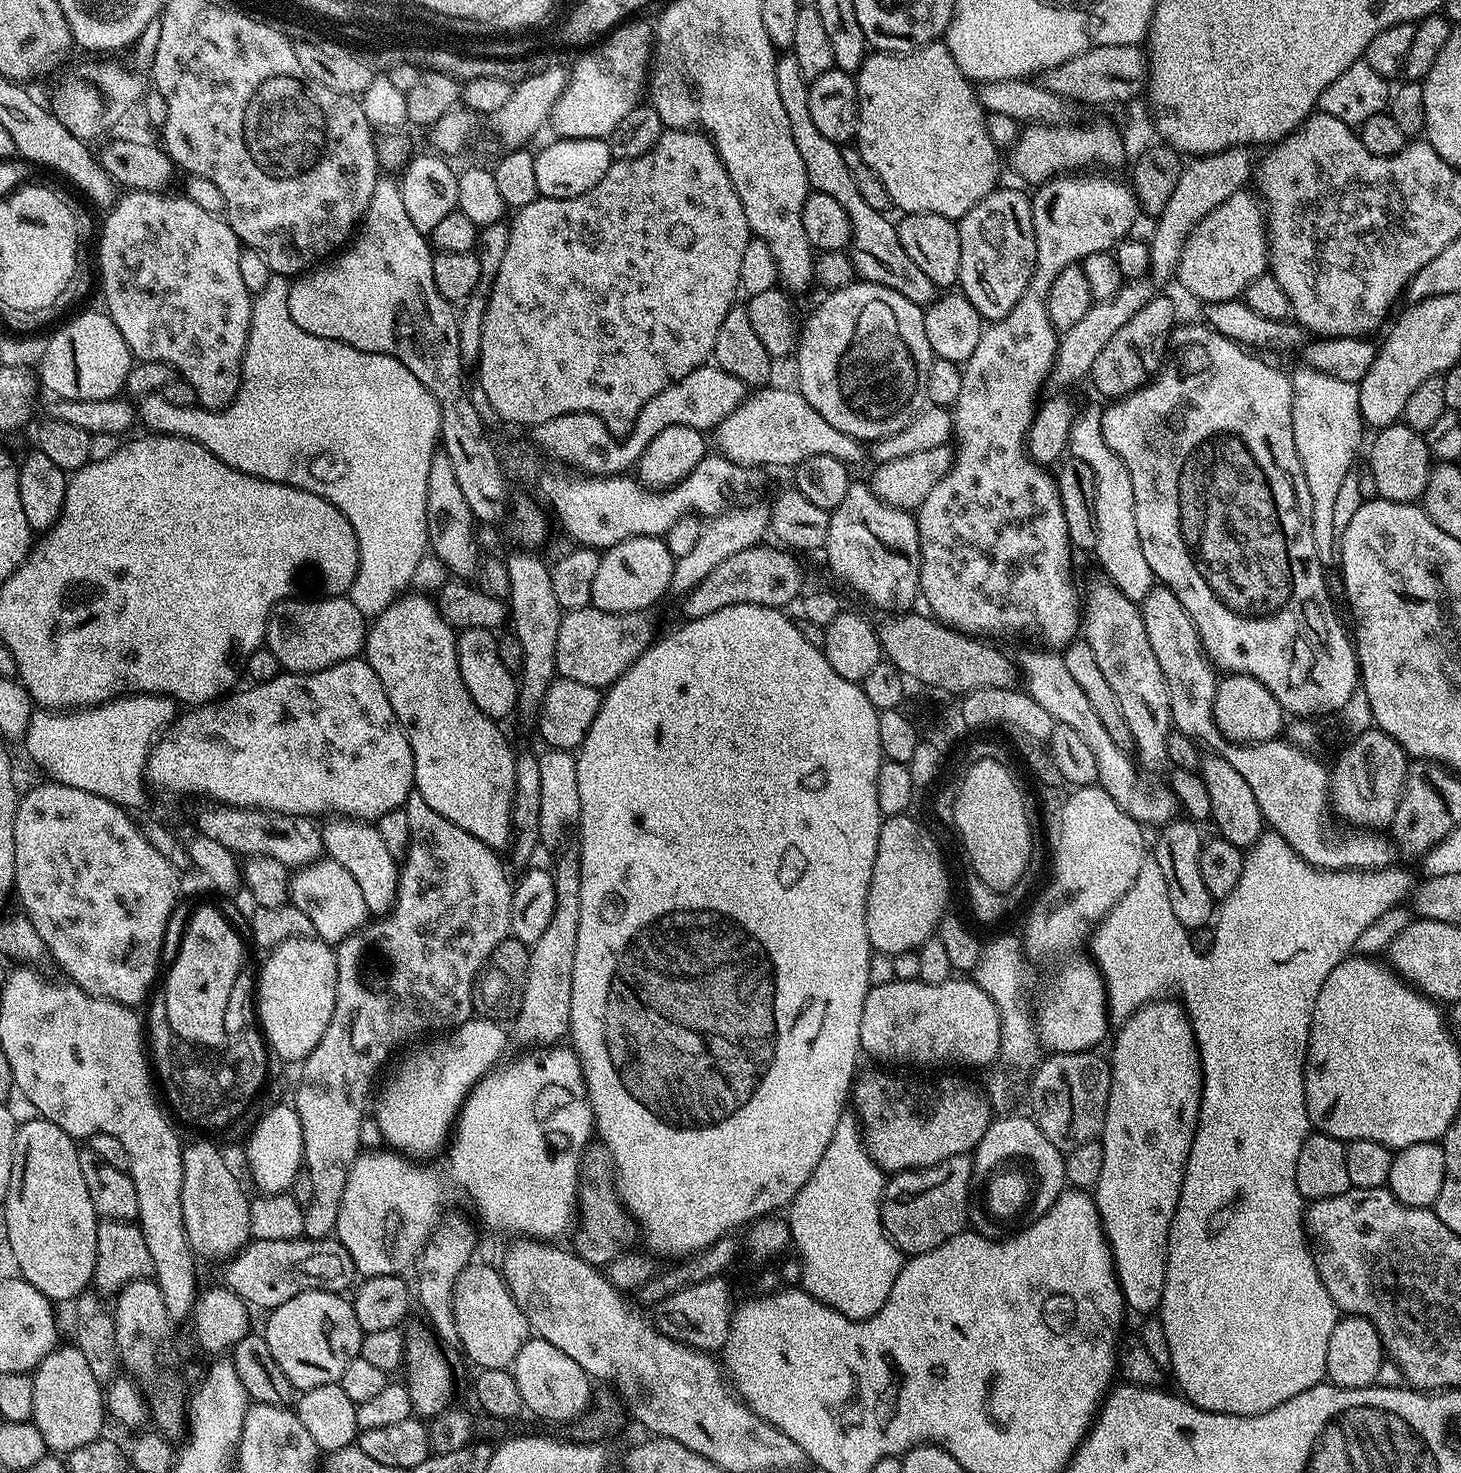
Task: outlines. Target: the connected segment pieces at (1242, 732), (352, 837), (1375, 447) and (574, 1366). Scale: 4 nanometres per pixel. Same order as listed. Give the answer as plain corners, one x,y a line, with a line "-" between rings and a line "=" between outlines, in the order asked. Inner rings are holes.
1237,672
1217,679
1212,713
1218,730
1233,744
1261,744
1275,740
1286,728
1286,713
1278,698
1274,698
1258,678
=
332,818
328,822
328,825
320,828
327,859
338,862
338,866
344,867
354,877
354,882
358,882
362,889
362,899
366,901
368,911
373,917
388,915
396,904
396,891
400,881
398,857
390,854
375,823
351,818
=
1403,422
1379,429
1373,436
1376,437
1368,448
1366,466
1374,474
1377,497
1399,504
1416,504
1423,497
1434,463
1434,457
1428,453
1428,444
1424,441
1427,439
=
530,1338
522,1346
522,1350
518,1350
518,1358
514,1358
510,1371
514,1382
518,1382
518,1390
522,1393
525,1409
529,1413
532,1411
534,1415
541,1416
544,1420
549,1420
552,1424
560,1424
563,1420
573,1419
572,1421
575,1421
585,1411
590,1400
590,1393
594,1388
593,1381
582,1370
582,1366
578,1366
578,1362
574,1362
574,1358
562,1354
562,1350
558,1350
558,1346
550,1346
550,1342
539,1338

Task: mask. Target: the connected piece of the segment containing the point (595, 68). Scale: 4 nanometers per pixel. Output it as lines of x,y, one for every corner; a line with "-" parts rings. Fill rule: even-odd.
632,18
617,27
603,41
601,48
588,52
571,69
568,86
552,107
550,128
560,138
599,140
612,135
613,130
645,99
652,49
654,28
641,18

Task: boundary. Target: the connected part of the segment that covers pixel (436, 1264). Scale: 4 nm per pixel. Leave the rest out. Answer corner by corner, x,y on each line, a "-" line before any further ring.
452,1216
441,1219
433,1230
432,1236
428,1239
428,1245
424,1248
424,1253
420,1255
418,1263
415,1265
416,1284
414,1280
414,1300
422,1311
423,1319
427,1327
434,1333
437,1341
445,1345
457,1343
456,1323
452,1313
452,1299
454,1298
454,1286
462,1274
462,1270
473,1263
472,1251
476,1248
476,1232
464,1220

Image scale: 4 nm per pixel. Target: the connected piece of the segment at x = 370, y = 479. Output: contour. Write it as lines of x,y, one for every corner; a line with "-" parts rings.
273,274
270,282
266,282
265,289
253,295
250,330
240,371
240,389
227,406
219,410
199,406
183,408
166,402
166,398
162,398
160,393
152,392
139,401
138,420
141,425
144,423
148,427
145,429
149,433
161,436
181,436
198,442
203,448
210,450
214,458
226,462
226,466
242,474
250,474
270,482
282,482
286,486
304,488
310,494
318,494
326,502
334,505
350,522
360,555
356,577
348,587
346,595
354,602
354,606
358,606
358,610
365,618
375,618
381,616
392,603
409,591
408,583
415,578
416,567
423,562
424,552
426,556
429,551
428,527
426,526
426,482
430,482
430,462
438,455
440,444
440,403
434,398
434,394
430,394
430,390
426,390
426,386
422,386
422,382
418,382
418,378
414,378
414,374
410,374
406,366
402,366
402,362
398,362
392,356
358,350
354,346
337,340
318,338
318,334
306,334
306,330
302,330
302,326
298,326
298,322
294,322
294,318
290,318
288,313
289,287
289,277

